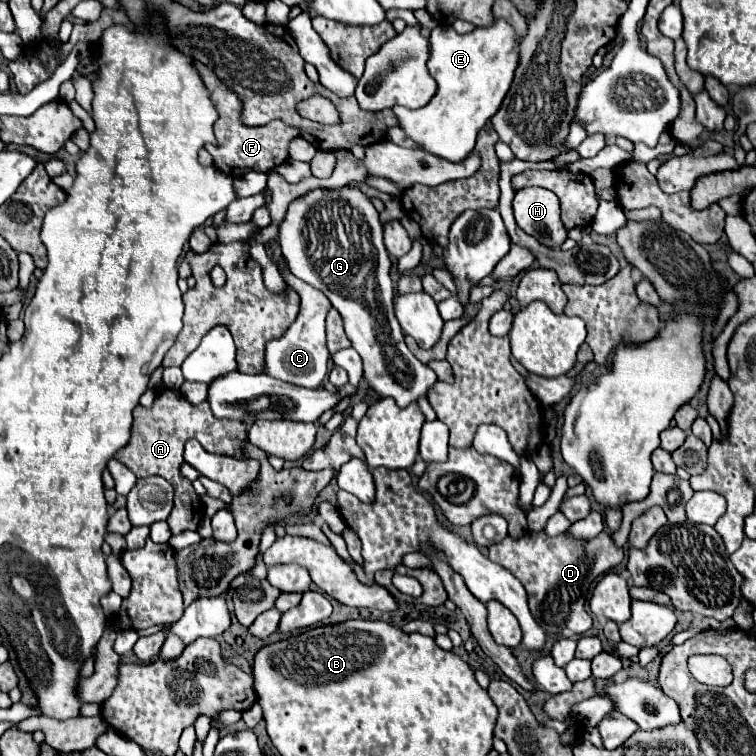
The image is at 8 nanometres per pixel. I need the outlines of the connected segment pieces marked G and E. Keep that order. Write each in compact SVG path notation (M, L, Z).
M336 187L336 189L314 189L308 195L292 201L284 219L278 225L278 241L286 257L288 269L298 279L310 283L322 291L330 305L342 315L344 331L352 341L352 347L360 353L364 361L364 379L366 383L380 393L382 397L392 397L398 407L406 407L412 401L418 401L426 391L438 381L432 369L420 363L406 347L404 333L392 313L394 287L390 279L390 255L384 247L382 223L372 201L358 187Z
M506 19L494 21L490 27L476 27L470 33L456 33L452 27L436 27L430 33L432 53L428 69L438 83L436 95L422 109L394 107L404 133L414 139L424 151L448 161L462 161L476 145L478 131L500 109L506 97L514 71L520 63L520 39Z

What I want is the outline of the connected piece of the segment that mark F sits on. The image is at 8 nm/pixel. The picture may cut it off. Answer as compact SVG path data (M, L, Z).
M198 65L198 71L206 83L206 87L210 89L212 93L212 101L220 113L218 121L214 123L214 135L216 135L216 145L214 147L208 147L206 145L206 151L214 157L214 165L216 169L220 169L222 173L226 175L234 175L234 177L240 177L242 171L262 171L262 173L268 173L272 167L276 165L282 165L286 159L288 159L288 143L292 139L296 139L300 135L300 131L280 119L276 121L270 121L262 127L248 127L242 123L240 119L240 97L228 89L216 75L214 71L208 67L208 65Z

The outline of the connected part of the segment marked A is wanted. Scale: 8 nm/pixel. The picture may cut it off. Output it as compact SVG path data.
M164 389L162 393L156 393L154 405L150 409L138 405L134 409L134 423L132 423L132 437L126 447L114 453L114 459L124 463L130 471L136 473L136 477L148 477L148 475L160 475L168 479L174 489L174 509L168 517L168 525L172 533L182 531L196 531L200 517L196 515L196 493L192 493L190 483L182 477L180 465L184 463L184 445L188 439L198 439L200 445L206 451L212 453L228 453L228 457L244 459L244 443L248 441L248 429L242 421L232 419L216 419L212 415L212 409L208 401L200 405L192 405L186 401L186 397L180 391Z

